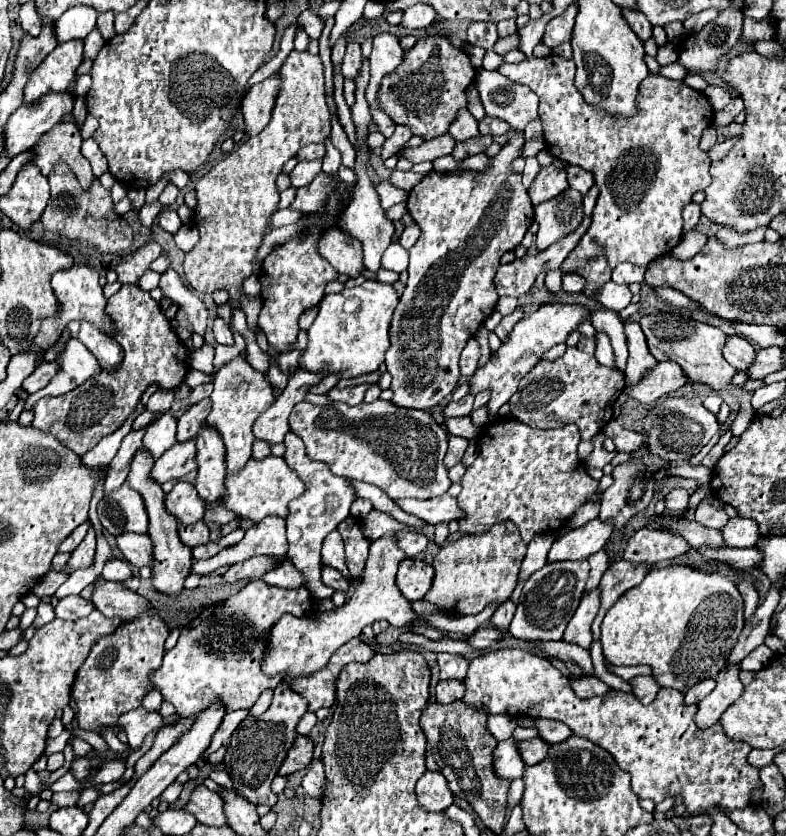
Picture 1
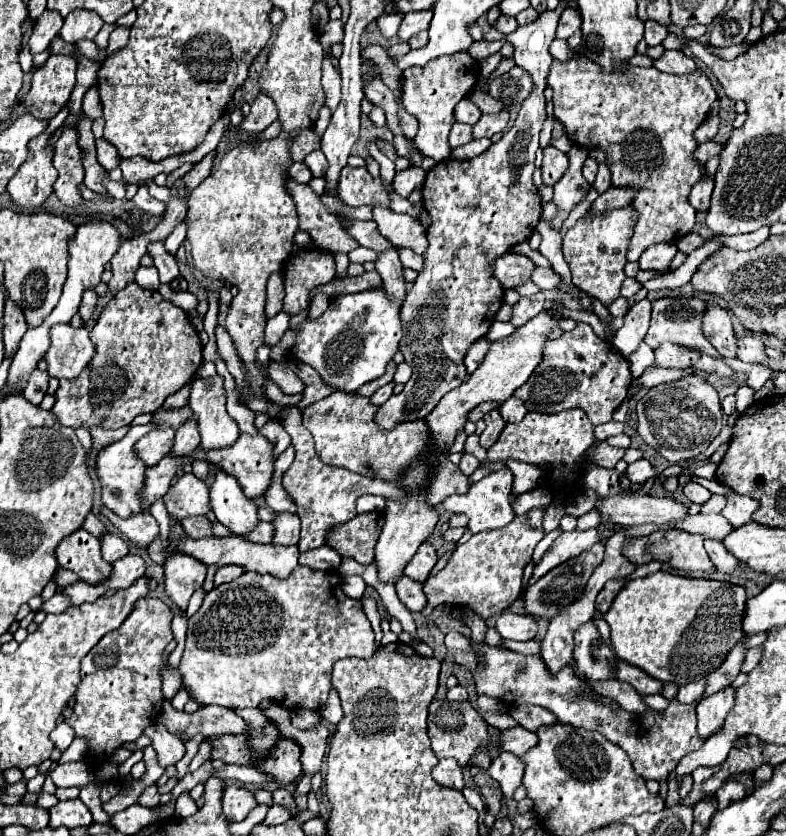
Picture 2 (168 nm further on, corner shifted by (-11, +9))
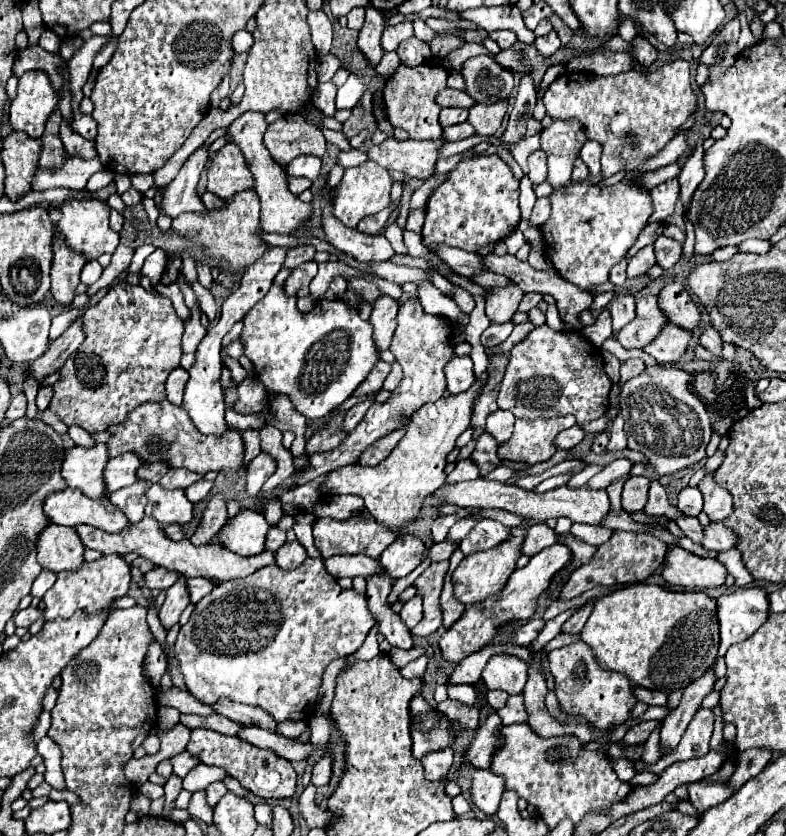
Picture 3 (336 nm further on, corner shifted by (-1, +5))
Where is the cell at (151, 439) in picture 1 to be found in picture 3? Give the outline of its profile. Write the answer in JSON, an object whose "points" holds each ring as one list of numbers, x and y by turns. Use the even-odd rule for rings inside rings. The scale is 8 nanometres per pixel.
{"points":[[128,452,122,454,118,458,108,460,106,468,104,468,104,482,106,482,106,492,112,494,120,488,126,488,130,484,134,484,136,480,136,470,140,468,140,460,136,454]]}

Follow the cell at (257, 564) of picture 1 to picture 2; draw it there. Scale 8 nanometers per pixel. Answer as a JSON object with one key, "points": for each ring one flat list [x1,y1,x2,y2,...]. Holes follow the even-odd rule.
{"points":[[236,564,224,566,224,568,220,568,220,570,216,572,216,576,214,576,214,586,220,586,220,584,224,584,224,582,232,582,232,580,240,578,242,574,244,574,244,568,236,568]]}

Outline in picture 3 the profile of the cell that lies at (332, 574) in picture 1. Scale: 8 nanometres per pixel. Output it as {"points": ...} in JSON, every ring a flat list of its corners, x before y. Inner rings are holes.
{"points":[[286,542,282,548,276,550,276,566,286,570,298,568,306,558,306,550,300,542]]}

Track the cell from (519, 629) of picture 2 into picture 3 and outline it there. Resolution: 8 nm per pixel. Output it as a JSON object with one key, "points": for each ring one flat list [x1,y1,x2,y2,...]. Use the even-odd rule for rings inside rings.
{"points":[[540,618,540,620,528,620,528,622,514,634,514,644,528,648,528,646,538,638,540,630,544,628,544,624,546,624,546,622,544,622,542,618]]}

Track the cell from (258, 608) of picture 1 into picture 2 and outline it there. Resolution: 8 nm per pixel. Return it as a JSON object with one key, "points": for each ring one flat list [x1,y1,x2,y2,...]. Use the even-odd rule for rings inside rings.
{"points":[[298,566,288,578,280,580,280,578,274,578,274,576,268,576,268,574,258,574,258,572,246,572,242,574,238,580,234,582,228,582,228,584,220,584,216,588,212,588,200,610,188,618,188,634,186,634,186,650,184,650,184,656,182,656,182,662,178,666,178,672,182,676,182,686,190,692,190,696,198,702,198,704,218,704,218,706,224,706,224,708,232,708,232,710,238,710,238,708,256,708,260,700,268,698,268,700,274,700,278,704,282,704,284,708,312,708,312,710,318,710,324,706,326,698,328,698,328,692,332,688,332,666,336,660,340,658,348,658,348,656,360,656,360,658,368,658,374,654,374,650,378,650,378,644,374,640,374,630,370,626,370,622,366,620,364,612,360,610,360,602,358,600,352,600,348,598,344,592,342,592,342,578,338,572,316,572,308,566]]}

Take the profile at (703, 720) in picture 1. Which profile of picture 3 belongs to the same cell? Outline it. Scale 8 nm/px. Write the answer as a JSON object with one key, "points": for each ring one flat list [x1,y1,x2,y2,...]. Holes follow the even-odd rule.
{"points":[[700,708,692,722,688,724,680,744,676,746,674,752,670,752,670,756,662,756,656,764,648,766,644,764,642,760,638,760,634,764,634,768,638,772,654,772,654,774,660,774,664,768,668,768,670,764,674,762,680,762,680,760,690,760,690,758,700,758,708,752,708,744,710,744,710,738,712,738,712,728,714,728,714,716,712,716,712,710,706,710,706,708]]}

